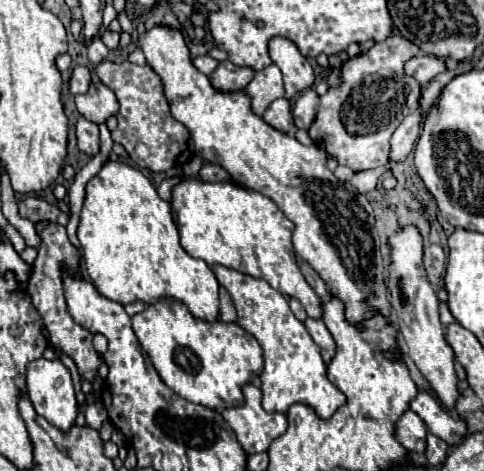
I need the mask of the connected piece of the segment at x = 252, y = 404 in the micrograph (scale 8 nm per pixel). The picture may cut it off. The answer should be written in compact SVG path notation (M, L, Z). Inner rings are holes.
M253 384L243 388L245 406L227 408L221 412L225 422L233 428L241 448L247 454L267 452L269 444L287 430L285 414L269 414L261 406L261 390Z

